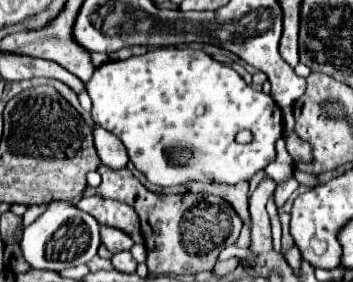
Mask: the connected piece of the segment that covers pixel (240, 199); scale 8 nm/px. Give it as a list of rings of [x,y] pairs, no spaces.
[[[187,183],[191,193],[207,193],[207,195],[217,195],[225,199],[237,215],[241,215],[243,223],[251,223],[251,213],[247,205],[247,191],[249,183],[237,183],[237,185],[221,185],[221,183]]]

